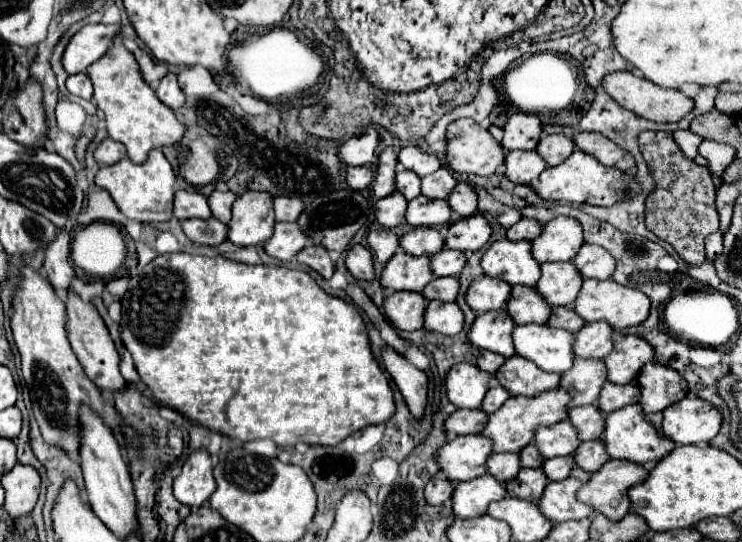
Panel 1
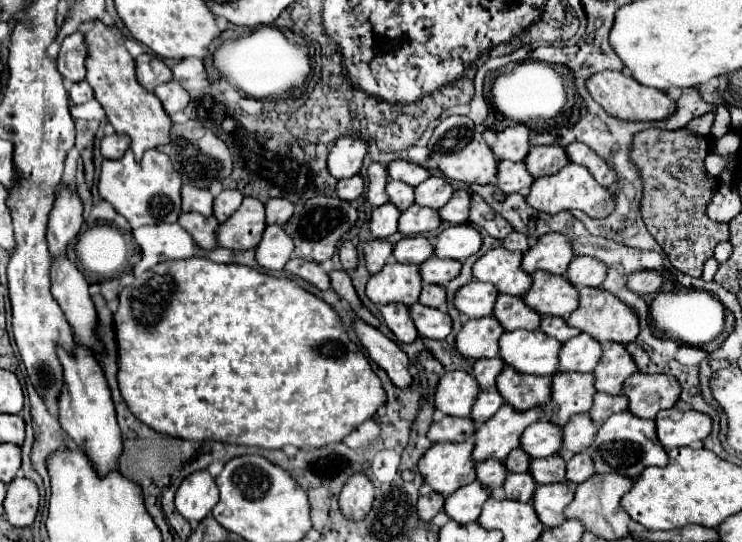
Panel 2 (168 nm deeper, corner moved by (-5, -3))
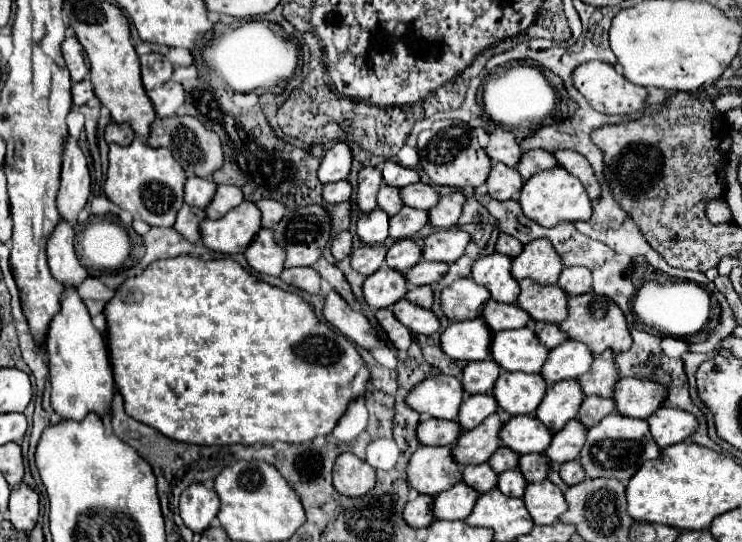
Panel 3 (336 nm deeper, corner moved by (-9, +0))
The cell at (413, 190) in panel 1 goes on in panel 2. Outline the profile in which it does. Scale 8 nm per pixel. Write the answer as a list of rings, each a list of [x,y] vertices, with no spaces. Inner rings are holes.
[[[389,181],[387,183],[387,191],[389,191],[389,197],[391,197],[391,203],[397,205],[397,209],[405,211],[409,209],[413,203],[415,203],[415,187],[407,185],[407,183],[401,183],[401,181]]]

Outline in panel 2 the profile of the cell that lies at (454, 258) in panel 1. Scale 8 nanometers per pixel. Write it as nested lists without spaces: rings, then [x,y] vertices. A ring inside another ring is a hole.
[[[437,255],[429,257],[425,263],[419,265],[423,283],[435,283],[435,285],[447,285],[451,279],[455,279],[461,273],[461,263],[453,259],[441,259]]]

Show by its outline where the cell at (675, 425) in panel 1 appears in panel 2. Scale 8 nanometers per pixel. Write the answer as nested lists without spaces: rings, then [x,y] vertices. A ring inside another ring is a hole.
[[[677,405],[661,411],[655,417],[655,423],[659,441],[665,447],[665,451],[703,441],[713,431],[713,419],[707,413],[695,409],[681,411],[681,407]]]

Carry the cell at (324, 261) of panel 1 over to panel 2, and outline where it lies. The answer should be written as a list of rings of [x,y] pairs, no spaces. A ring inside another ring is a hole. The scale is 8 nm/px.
[[[293,257],[285,265],[285,269],[295,273],[295,275],[299,275],[299,277],[303,277],[303,279],[307,279],[309,283],[313,283],[321,291],[327,291],[331,287],[327,271],[317,261],[309,261],[309,259],[303,259],[303,257]]]

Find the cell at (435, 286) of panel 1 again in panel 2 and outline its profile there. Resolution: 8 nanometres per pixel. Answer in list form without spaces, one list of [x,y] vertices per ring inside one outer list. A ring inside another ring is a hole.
[[[425,285],[419,301],[429,307],[445,307],[445,303],[447,303],[445,287],[443,285]]]

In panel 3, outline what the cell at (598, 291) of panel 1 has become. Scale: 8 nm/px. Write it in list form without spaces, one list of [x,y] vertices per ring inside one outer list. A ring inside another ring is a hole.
[[[595,292],[571,296],[567,302],[567,310],[569,310],[569,316],[565,318],[565,322],[559,324],[561,332],[565,332],[569,340],[583,342],[591,350],[591,354],[601,354],[605,350],[619,354],[619,352],[625,352],[631,348],[631,336],[627,330],[625,314],[621,312],[621,308],[611,298],[599,296]]]

